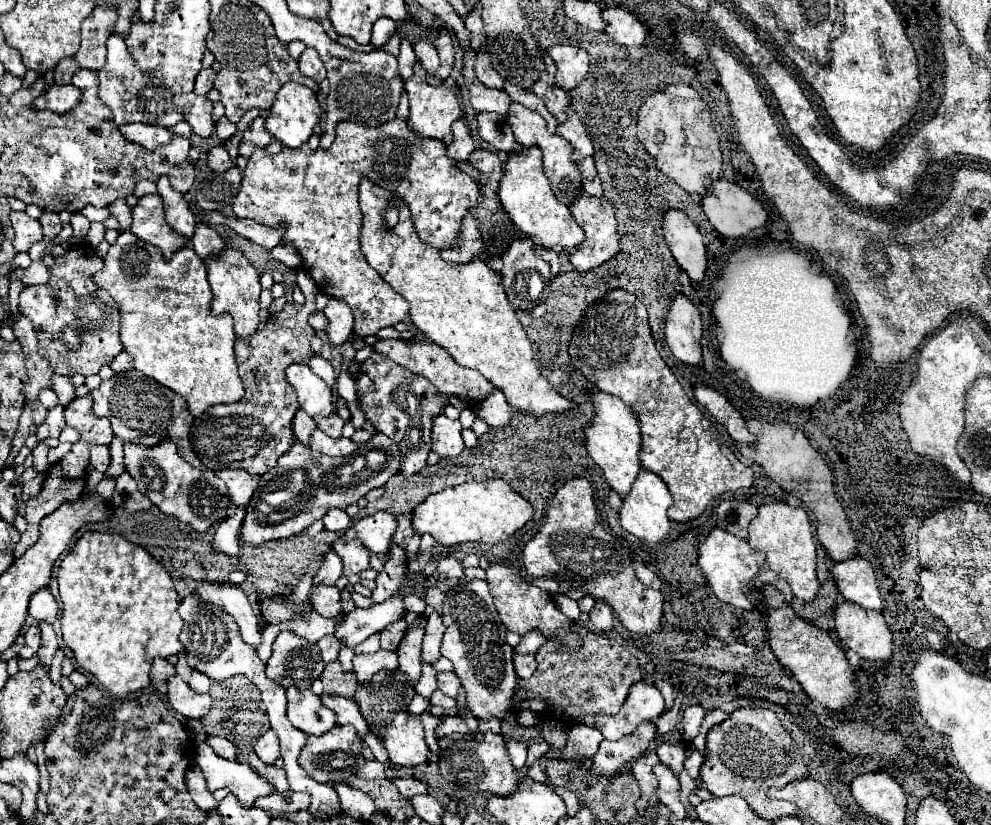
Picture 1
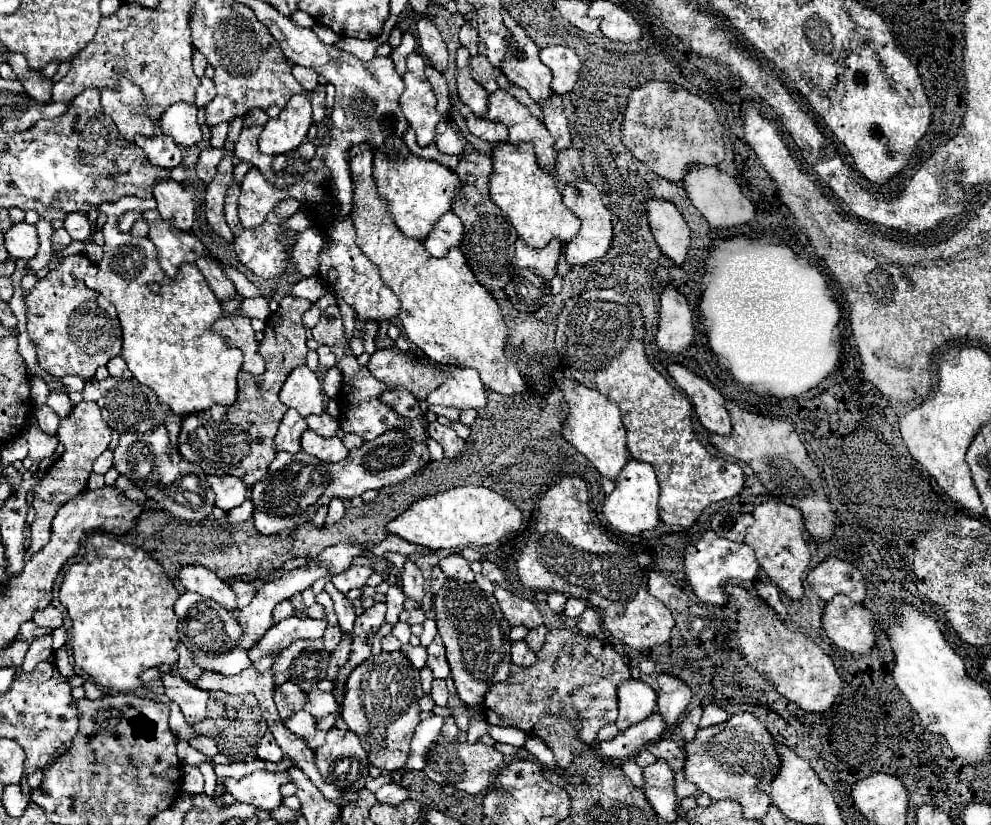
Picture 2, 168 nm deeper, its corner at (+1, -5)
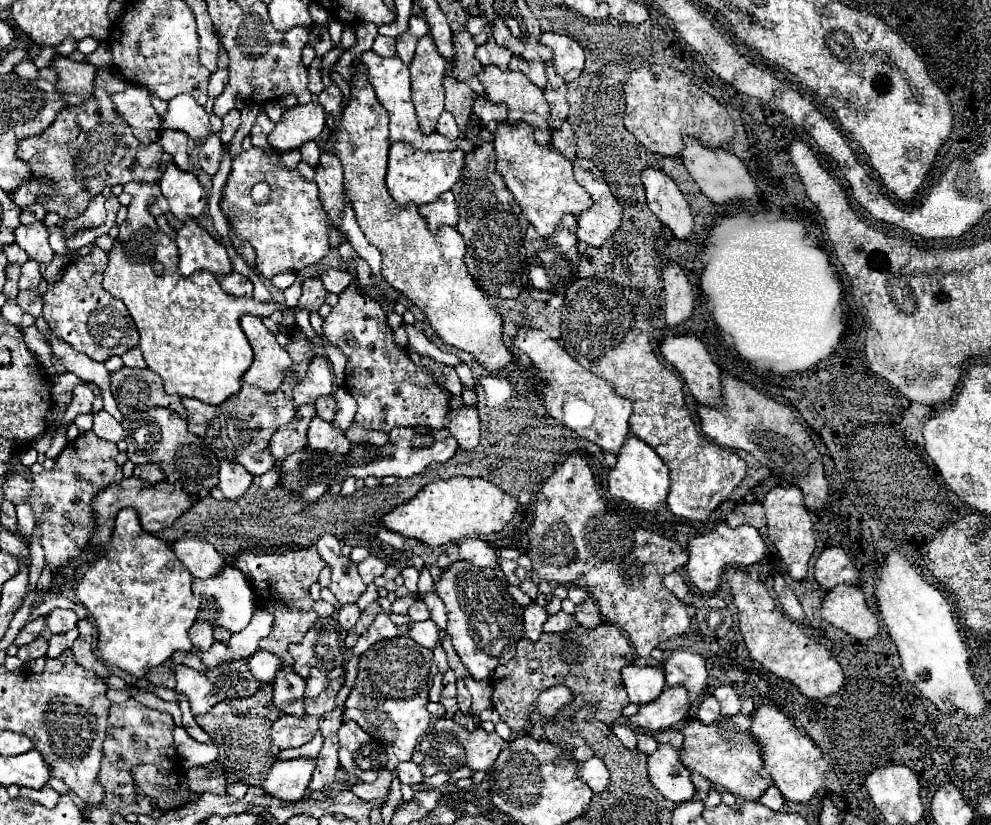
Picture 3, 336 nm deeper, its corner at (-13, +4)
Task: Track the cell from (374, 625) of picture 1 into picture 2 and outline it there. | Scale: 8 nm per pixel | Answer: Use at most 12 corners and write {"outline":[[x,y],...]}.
{"outline":[[398,586],[386,592],[386,622],[394,626],[404,610],[404,592]]}

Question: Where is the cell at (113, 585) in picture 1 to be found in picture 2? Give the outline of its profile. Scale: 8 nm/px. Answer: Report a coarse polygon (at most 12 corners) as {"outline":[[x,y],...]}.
{"outline":[[90,532],[60,602],[74,662],[128,692],[178,660],[180,596],[142,548]]}

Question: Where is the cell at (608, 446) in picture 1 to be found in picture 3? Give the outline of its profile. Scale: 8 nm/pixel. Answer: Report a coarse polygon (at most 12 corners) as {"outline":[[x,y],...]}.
{"outline":[[546,331],[512,339],[546,385],[548,415],[620,451],[632,403]]}

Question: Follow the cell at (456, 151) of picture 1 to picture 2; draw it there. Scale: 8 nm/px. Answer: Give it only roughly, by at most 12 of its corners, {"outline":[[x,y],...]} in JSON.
{"outline":[[448,120],[438,124],[436,146],[442,154],[460,156],[464,144]]}

